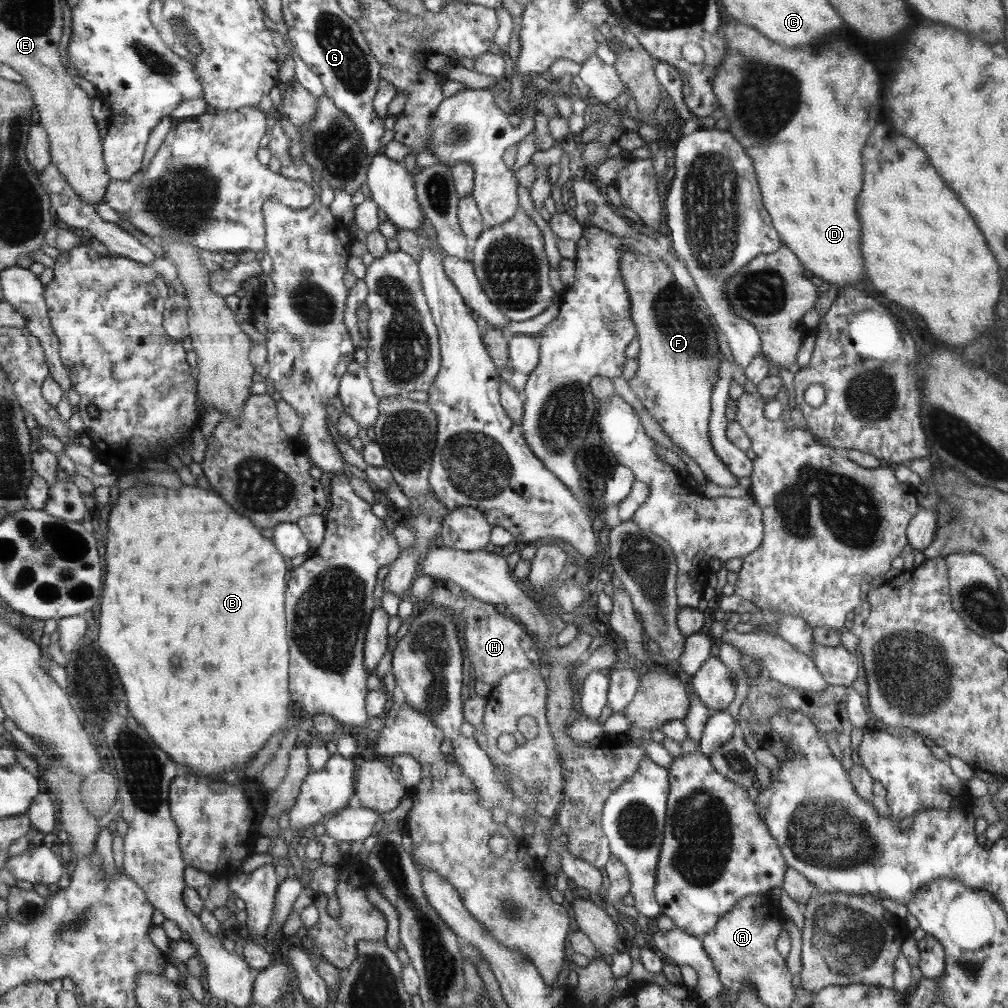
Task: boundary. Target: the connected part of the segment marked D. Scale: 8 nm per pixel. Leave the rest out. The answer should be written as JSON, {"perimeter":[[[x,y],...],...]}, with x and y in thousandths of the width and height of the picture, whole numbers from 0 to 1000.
{"perimeter":[[[728,18],[722,20],[720,24],[720,46],[721,54],[719,60],[710,67],[710,75],[706,79],[710,97],[713,98],[714,106],[718,110],[718,116],[723,121],[721,128],[733,138],[738,149],[745,154],[746,161],[750,157],[749,172],[752,174],[752,181],[754,188],[758,188],[757,200],[762,200],[762,210],[766,212],[765,219],[770,220],[770,229],[772,229],[773,236],[776,238],[777,243],[784,246],[792,254],[794,260],[802,265],[802,268],[815,276],[817,280],[822,283],[831,285],[831,288],[838,285],[849,284],[851,280],[857,278],[857,262],[858,256],[855,254],[853,248],[853,220],[851,220],[851,212],[849,212],[849,196],[855,188],[855,147],[859,147],[857,143],[861,141],[867,125],[871,123],[871,119],[875,117],[875,101],[873,101],[873,77],[867,71],[865,63],[859,62],[849,50],[845,50],[837,40],[825,40],[823,44],[817,46],[815,52],[806,54],[808,50],[804,48],[796,48],[792,46],[786,50],[780,50],[771,42],[766,42],[757,32],[750,30],[749,27],[740,26],[738,23],[730,21]]]}

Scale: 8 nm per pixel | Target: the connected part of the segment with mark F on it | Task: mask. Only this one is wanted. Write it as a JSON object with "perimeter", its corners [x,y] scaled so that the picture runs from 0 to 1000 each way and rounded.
{"perimeter":[[[625,245],[618,248],[616,273],[626,294],[635,342],[632,371],[624,378],[624,385],[667,438],[694,462],[702,477],[720,484],[731,482],[730,471],[710,450],[704,432],[706,386],[713,379],[715,348],[703,309],[683,286],[671,286],[671,276],[661,262],[645,258],[645,251],[637,253]]]}

